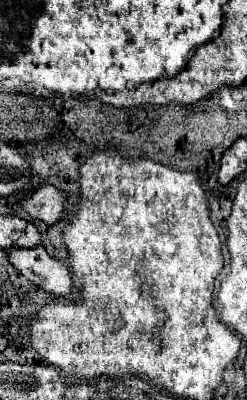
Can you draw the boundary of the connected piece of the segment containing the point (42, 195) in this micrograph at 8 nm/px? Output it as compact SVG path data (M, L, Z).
M41 186L19 200L31 218L43 220L45 224L57 224L65 210L65 194L53 186Z

